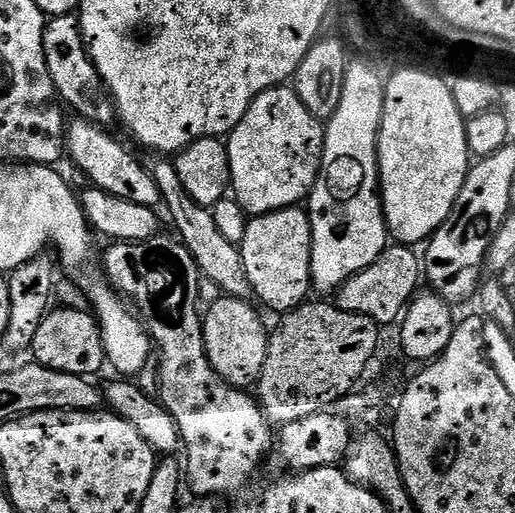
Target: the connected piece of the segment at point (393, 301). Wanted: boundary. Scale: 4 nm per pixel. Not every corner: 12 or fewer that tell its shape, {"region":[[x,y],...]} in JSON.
{"region":[[390,244],[336,291],[344,312],[397,323],[424,266]]}

